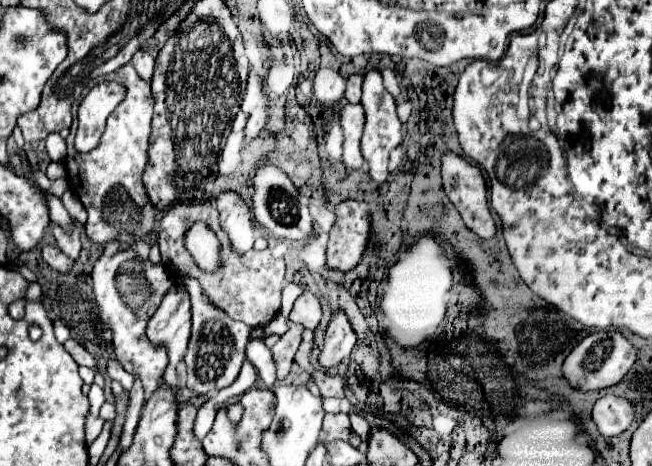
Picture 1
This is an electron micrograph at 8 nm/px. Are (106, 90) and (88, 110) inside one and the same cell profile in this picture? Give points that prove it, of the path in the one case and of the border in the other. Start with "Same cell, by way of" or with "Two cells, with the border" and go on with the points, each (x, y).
Same cell, by way of (94, 99)

